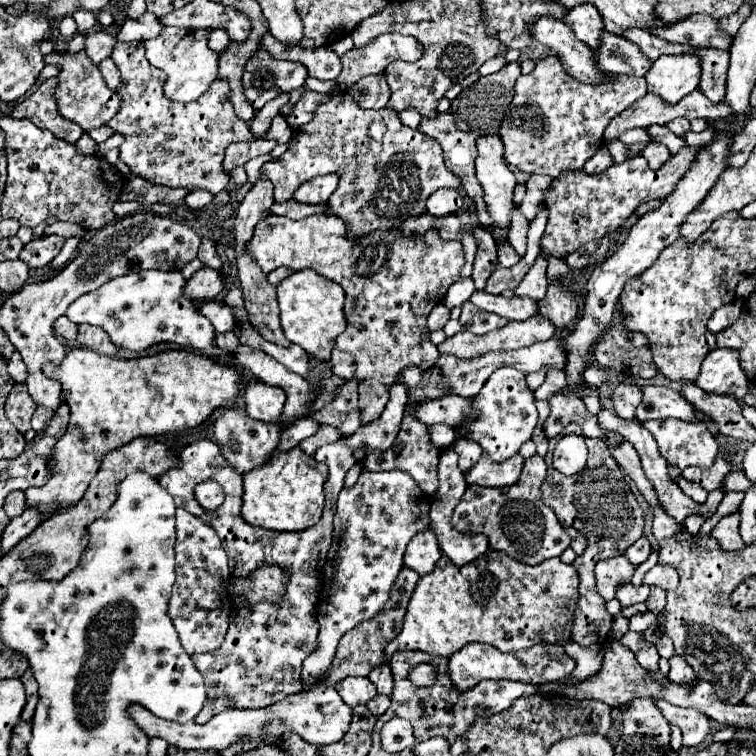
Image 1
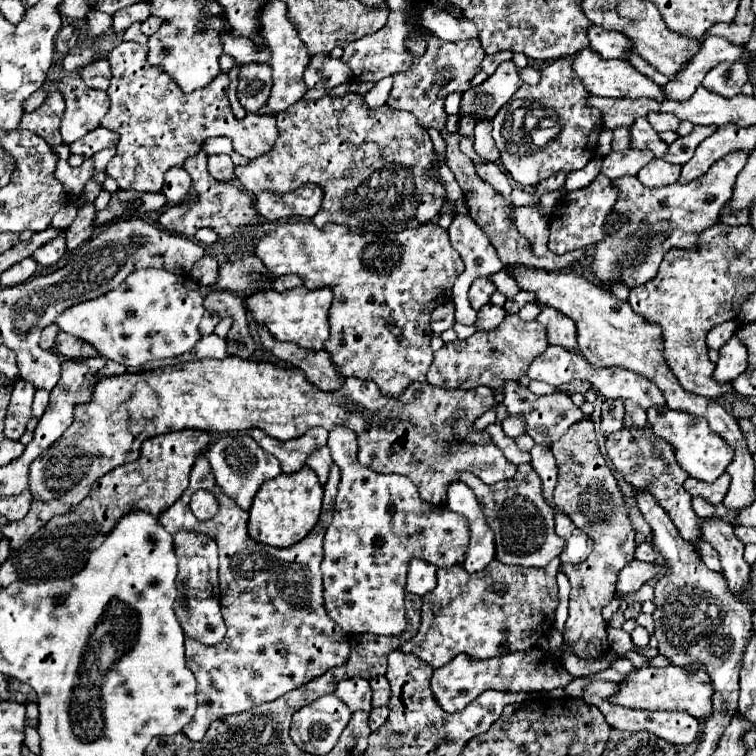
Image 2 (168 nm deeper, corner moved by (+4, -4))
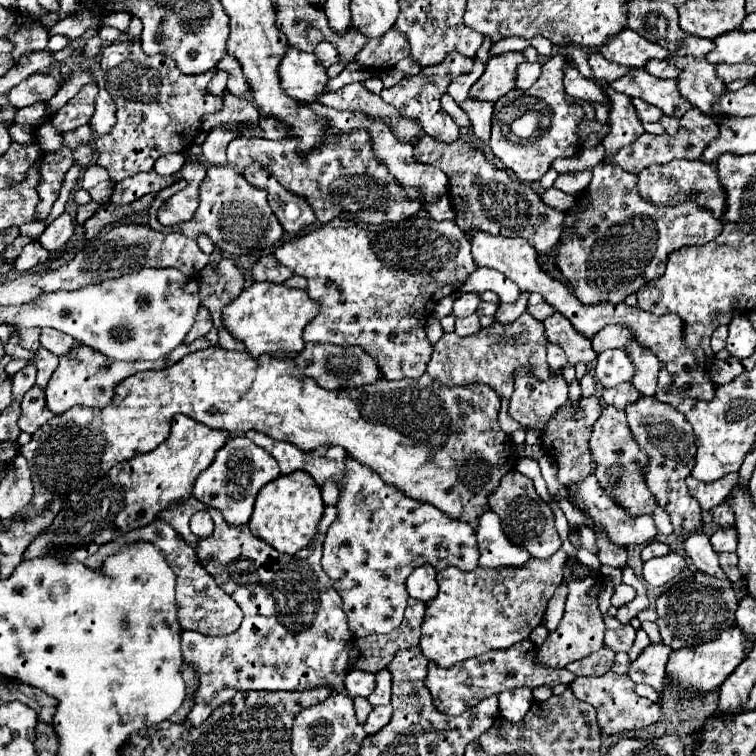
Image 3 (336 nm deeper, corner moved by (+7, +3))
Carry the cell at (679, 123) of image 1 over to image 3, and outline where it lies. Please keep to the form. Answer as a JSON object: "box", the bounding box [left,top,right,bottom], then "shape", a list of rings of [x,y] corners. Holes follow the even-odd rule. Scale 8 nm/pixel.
{"box":[632,98,662,122],"shape":[[[634,98],[632,104],[634,104],[634,108],[636,108],[636,112],[638,112],[638,118],[640,118],[642,122],[658,122],[660,116],[662,116],[662,110],[660,110],[660,108],[654,108],[654,106],[646,104],[644,100]]]}

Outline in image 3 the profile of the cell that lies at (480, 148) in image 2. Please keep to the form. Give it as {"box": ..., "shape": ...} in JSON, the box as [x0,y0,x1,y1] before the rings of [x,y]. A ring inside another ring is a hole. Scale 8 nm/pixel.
{"box":[460,98,494,144],"shape":[[[466,98],[460,106],[462,106],[464,112],[470,116],[472,124],[474,124],[474,134],[476,134],[476,138],[488,144],[488,140],[490,140],[490,120],[492,120],[492,112],[494,112],[494,102],[482,102],[482,100]]]}

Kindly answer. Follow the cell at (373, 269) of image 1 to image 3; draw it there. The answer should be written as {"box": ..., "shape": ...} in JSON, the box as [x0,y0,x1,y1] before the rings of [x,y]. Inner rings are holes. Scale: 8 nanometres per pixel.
{"box":[274,216,478,380],"shape":[[[414,216],[414,218],[408,218],[406,222],[402,224],[380,224],[380,226],[358,226],[358,224],[350,224],[346,220],[332,220],[330,224],[322,224],[320,228],[308,232],[308,234],[302,234],[300,238],[294,238],[286,244],[282,244],[280,248],[276,248],[274,256],[280,260],[280,264],[284,264],[286,268],[294,270],[296,274],[304,276],[308,280],[308,296],[312,300],[316,300],[320,304],[320,310],[316,314],[316,318],[304,328],[304,342],[330,342],[330,344],[358,344],[362,346],[370,356],[374,356],[382,368],[382,374],[386,380],[400,380],[400,378],[414,378],[414,376],[422,376],[426,372],[426,364],[430,362],[430,356],[432,356],[432,346],[426,338],[426,332],[424,332],[424,326],[426,326],[426,320],[430,318],[430,314],[434,312],[434,304],[438,300],[442,300],[444,296],[452,296],[456,294],[462,284],[468,280],[468,276],[478,268],[472,260],[472,254],[470,254],[470,242],[468,242],[468,236],[456,226],[456,222],[452,220],[444,220],[444,222],[436,222],[432,218],[420,218],[420,216]]]}

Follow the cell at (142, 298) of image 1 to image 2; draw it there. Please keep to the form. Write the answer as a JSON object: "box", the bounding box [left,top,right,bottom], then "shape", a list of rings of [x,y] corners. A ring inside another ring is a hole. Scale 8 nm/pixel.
{"box":[55,269,203,367],"shape":[[[137,269],[125,279],[125,283],[121,283],[121,287],[97,299],[69,307],[55,319],[55,323],[61,331],[89,341],[97,347],[99,355],[127,367],[139,367],[151,359],[165,359],[191,351],[201,339],[199,321],[203,313],[201,287],[189,277],[163,269]],[[151,275],[157,275],[159,281],[153,281]]]}

